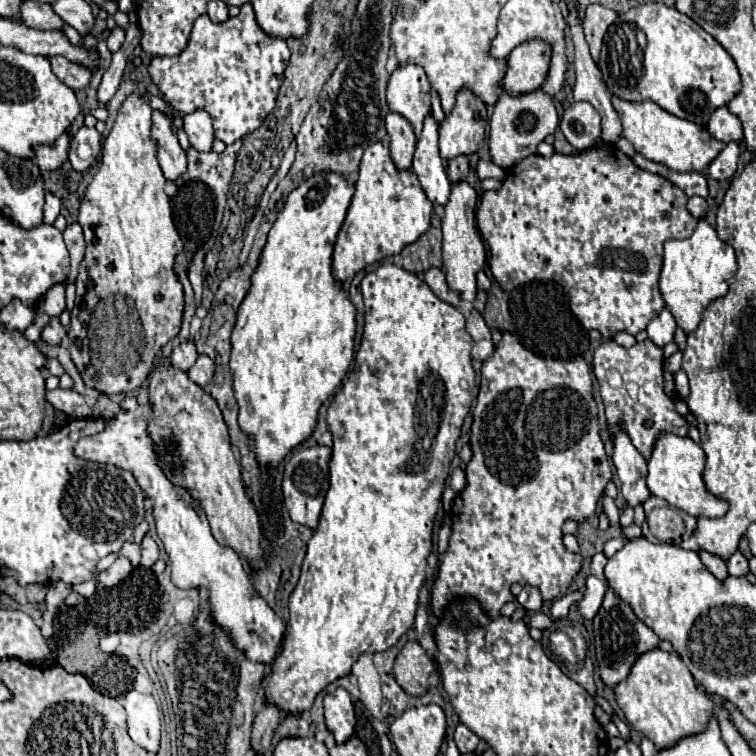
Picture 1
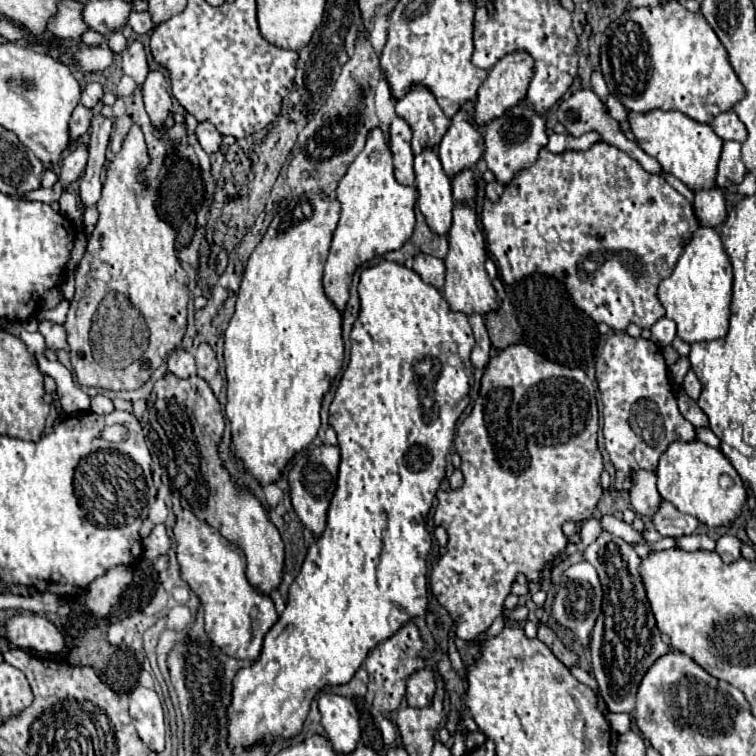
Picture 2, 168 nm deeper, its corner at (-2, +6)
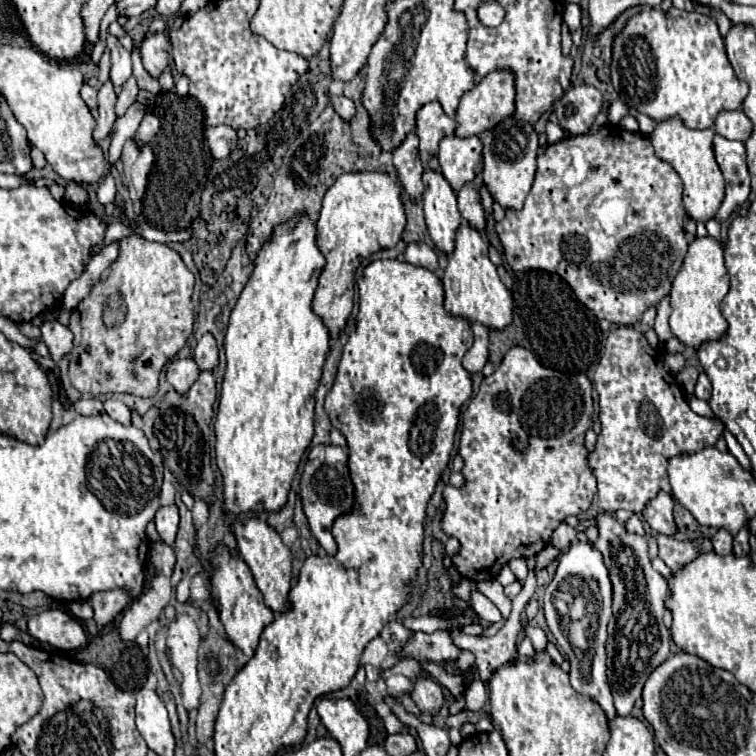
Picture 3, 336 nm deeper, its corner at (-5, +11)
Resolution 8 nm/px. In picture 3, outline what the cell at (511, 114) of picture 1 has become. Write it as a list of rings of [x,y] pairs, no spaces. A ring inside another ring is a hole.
[[[508,117],[498,123],[492,131],[480,135],[484,145],[484,185],[492,199],[502,205],[502,209],[522,209],[524,199],[532,187],[536,173],[536,151],[538,135],[530,123],[516,117]]]

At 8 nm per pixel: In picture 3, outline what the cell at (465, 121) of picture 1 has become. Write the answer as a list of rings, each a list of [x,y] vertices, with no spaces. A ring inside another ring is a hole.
[[[444,137],[440,141],[440,173],[458,193],[464,183],[476,177],[476,165],[482,161],[482,143],[478,137]]]

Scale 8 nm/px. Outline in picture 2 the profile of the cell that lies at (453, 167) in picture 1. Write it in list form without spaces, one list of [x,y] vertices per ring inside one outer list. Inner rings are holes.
[[[461,170],[451,178],[453,198],[457,202],[471,202],[475,196],[475,176],[471,170]]]

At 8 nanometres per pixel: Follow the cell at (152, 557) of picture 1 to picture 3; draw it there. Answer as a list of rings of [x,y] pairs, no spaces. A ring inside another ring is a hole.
[[[164,505],[156,511],[156,517],[154,517],[154,523],[156,523],[156,529],[162,537],[164,543],[172,545],[174,543],[174,537],[176,537],[176,531],[178,531],[178,507],[176,505]]]

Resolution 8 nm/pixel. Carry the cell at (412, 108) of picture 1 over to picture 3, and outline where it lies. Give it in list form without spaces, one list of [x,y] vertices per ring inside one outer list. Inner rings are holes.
[[[438,101],[426,103],[416,115],[416,135],[420,137],[420,159],[426,165],[434,155],[438,155],[438,143],[452,135],[456,121],[442,111]]]

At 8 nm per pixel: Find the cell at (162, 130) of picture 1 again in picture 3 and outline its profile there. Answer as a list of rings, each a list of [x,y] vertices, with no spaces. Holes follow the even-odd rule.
[[[156,31],[156,33],[146,33],[140,45],[140,55],[146,71],[152,77],[158,77],[162,69],[170,63],[170,41],[166,31]]]

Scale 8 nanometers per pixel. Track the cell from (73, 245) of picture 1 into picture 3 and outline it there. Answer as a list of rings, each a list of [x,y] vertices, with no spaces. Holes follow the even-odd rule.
[[[106,33],[106,45],[112,53],[112,69],[110,69],[110,79],[114,85],[124,85],[126,79],[132,75],[132,61],[130,53],[120,45],[120,41]]]

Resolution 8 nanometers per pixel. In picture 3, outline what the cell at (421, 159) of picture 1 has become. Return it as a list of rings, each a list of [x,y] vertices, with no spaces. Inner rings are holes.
[[[426,169],[424,171],[424,215],[428,233],[436,245],[436,249],[452,255],[456,231],[462,223],[462,217],[456,207],[456,193],[448,185],[448,181],[436,173]]]

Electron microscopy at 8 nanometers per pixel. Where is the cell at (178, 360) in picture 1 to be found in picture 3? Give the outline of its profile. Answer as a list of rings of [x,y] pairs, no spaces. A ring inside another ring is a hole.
[[[174,359],[166,369],[168,383],[176,389],[176,393],[186,395],[186,391],[194,385],[196,377],[200,375],[200,369],[194,359]]]

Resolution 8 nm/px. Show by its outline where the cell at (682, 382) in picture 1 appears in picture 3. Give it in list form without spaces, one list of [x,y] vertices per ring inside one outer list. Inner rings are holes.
[[[700,373],[698,383],[696,383],[696,393],[694,393],[694,395],[696,395],[698,399],[702,399],[702,401],[708,401],[708,399],[710,399],[710,395],[712,395],[712,385],[710,385],[706,373]]]

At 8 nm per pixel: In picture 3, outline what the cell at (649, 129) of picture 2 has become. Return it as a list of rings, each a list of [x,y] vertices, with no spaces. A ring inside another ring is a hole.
[[[672,117],[668,121],[658,123],[654,133],[652,133],[652,145],[654,145],[656,155],[660,159],[668,161],[682,179],[684,211],[688,213],[690,219],[702,221],[702,223],[712,219],[718,213],[718,209],[724,201],[724,177],[722,177],[722,173],[718,169],[718,163],[714,159],[712,137],[714,137],[712,129],[692,131],[692,129],[684,127],[684,123],[678,117]]]

